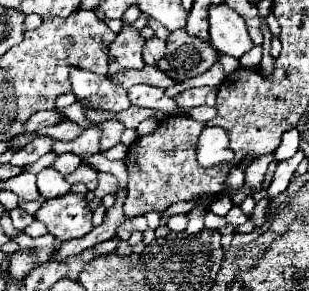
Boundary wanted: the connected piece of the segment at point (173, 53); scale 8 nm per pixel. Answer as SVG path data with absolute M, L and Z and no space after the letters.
M180 29L168 35L166 55L156 63L156 67L174 81L182 83L208 71L216 59L218 51L212 49L210 43L196 41L196 37L188 37L188 33Z

